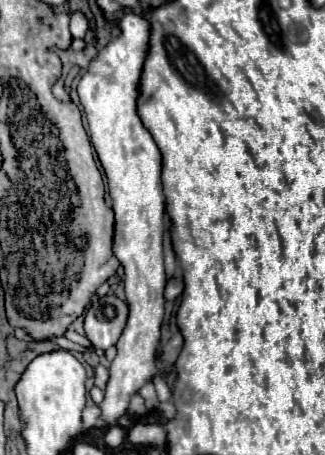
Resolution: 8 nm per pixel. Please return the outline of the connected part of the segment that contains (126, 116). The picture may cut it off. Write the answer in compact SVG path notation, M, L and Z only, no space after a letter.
M123 9L123 15L117 19L117 31L111 35L107 45L91 59L85 75L79 81L79 99L87 115L91 143L97 151L97 157L103 165L103 171L107 175L109 195L113 199L113 213L115 213L115 241L113 241L113 253L119 259L119 263L125 269L125 295L129 303L129 321L125 331L121 333L117 341L117 357L111 361L109 367L109 381L105 387L105 399L99 403L101 415L99 419L107 425L115 425L119 417L127 413L129 401L133 395L139 393L139 389L149 383L157 375L155 365L155 351L161 337L161 323L163 323L163 289L165 289L165 269L163 269L163 211L165 211L165 197L163 197L163 185L161 185L161 153L155 145L151 133L143 127L139 115L137 115L137 99L139 99L139 81L143 73L143 63L149 51L149 33L151 25L149 21L135 13L133 9Z

